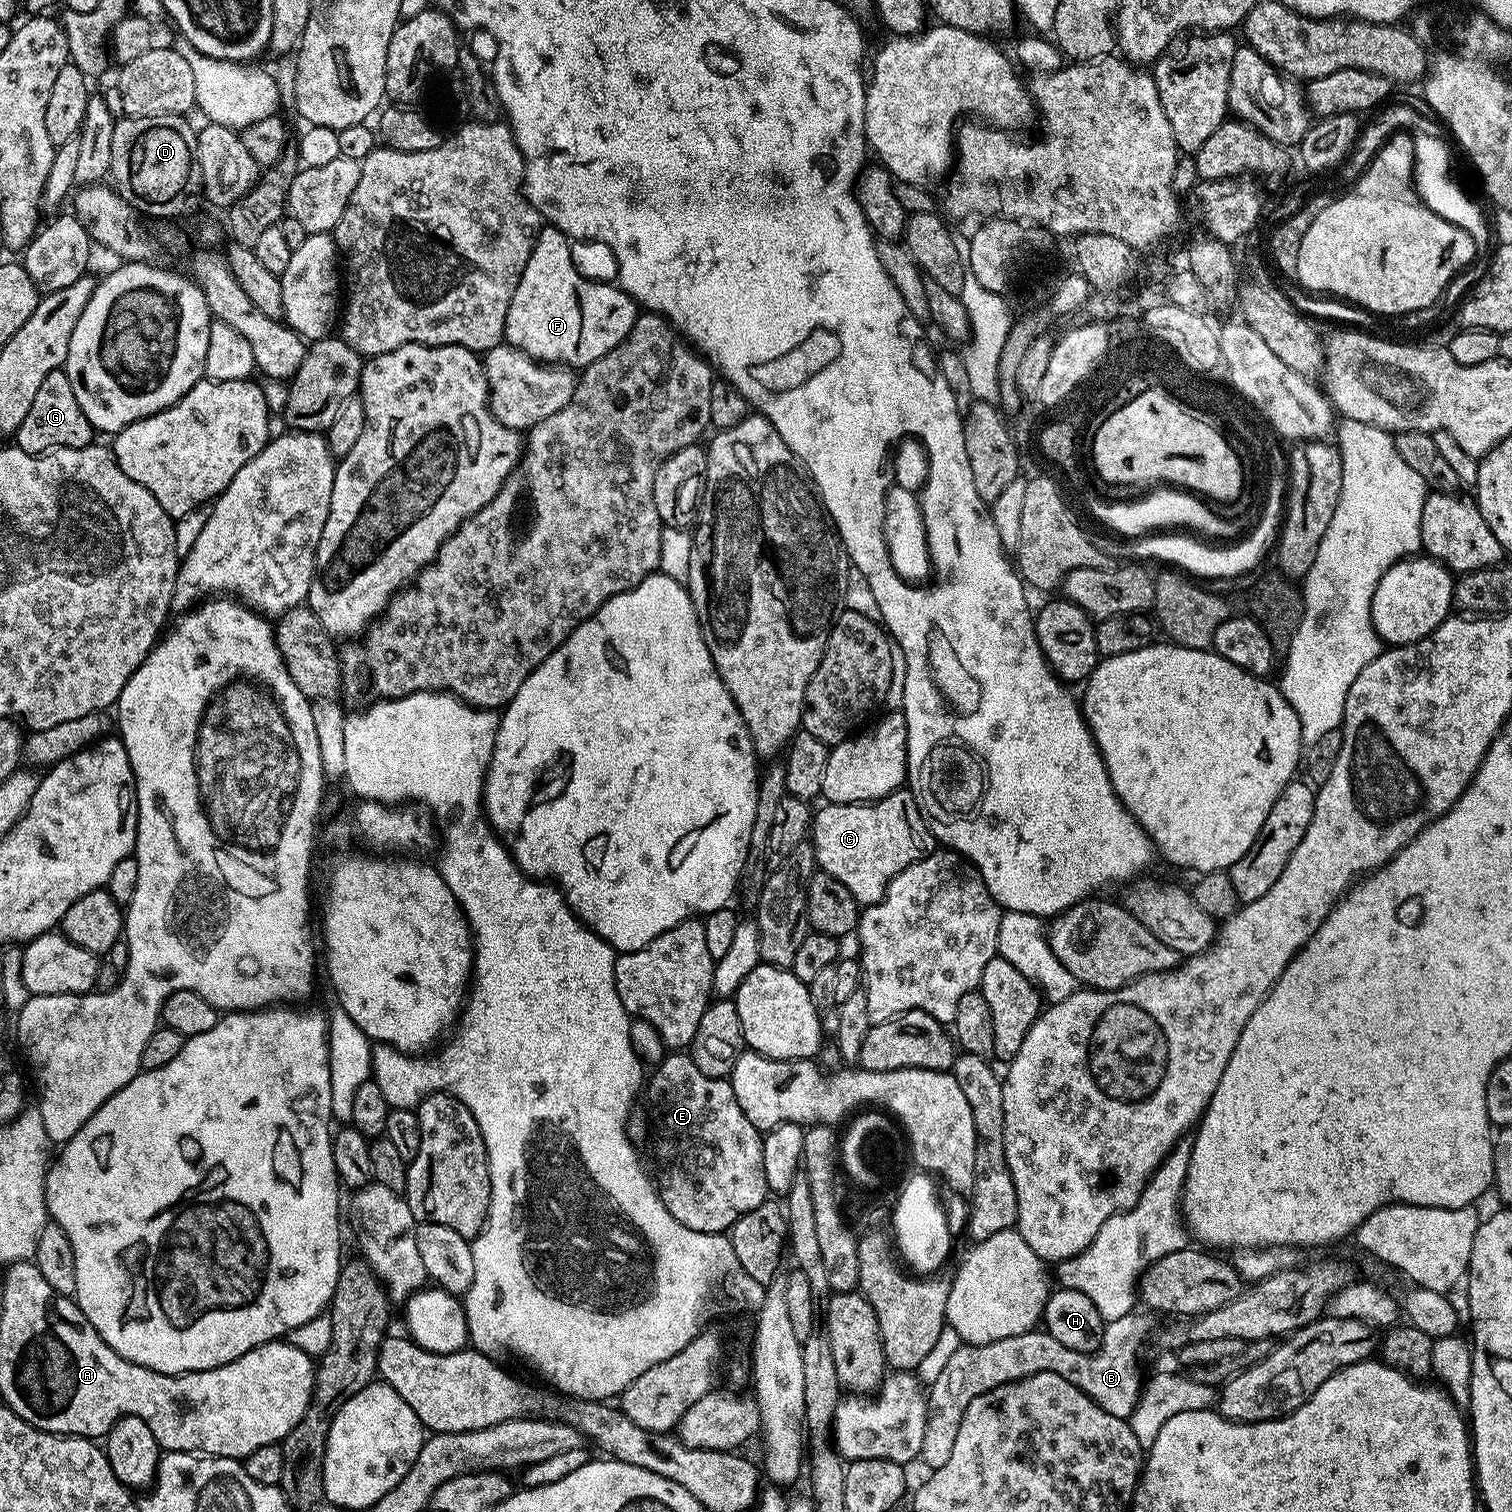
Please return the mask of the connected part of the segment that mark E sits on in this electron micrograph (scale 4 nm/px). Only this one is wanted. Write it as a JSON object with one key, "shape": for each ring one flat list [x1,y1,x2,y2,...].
{"shape":[[665,1055,664,1059,651,1069,650,1075,646,1080,646,1092,647,1088,648,1112,646,1111,646,1116,650,1121,652,1156,656,1159,654,1184,660,1193,660,1201,666,1206,666,1210,670,1210,670,1214,675,1220,682,1222,682,1226,690,1226,690,1230,714,1232,717,1234,727,1233,731,1229,732,1223,738,1218,742,1218,742,1214,754,1210,754,1206,758,1206,763,1200,769,1199,770,1193,768,1191,768,1183,766,1182,766,1170,762,1170,762,1133,753,1126,750,1118,746,1118,746,1114,742,1114,742,1106,738,1106,738,1098,734,1098,731,1079,710,1078,706,1074,702,1074,702,1070,698,1070,698,1066,694,1066,691,1055]]}

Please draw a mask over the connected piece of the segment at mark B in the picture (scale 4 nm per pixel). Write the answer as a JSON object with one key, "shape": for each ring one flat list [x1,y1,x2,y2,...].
{"shape":[[1133,1314,1105,1323,1104,1337,1100,1349,1096,1352,1070,1350,1070,1346,1062,1346,1058,1338,1043,1330,1033,1330,1019,1334,1018,1337,990,1342,988,1345,964,1344,956,1354,951,1355,950,1362,943,1367,942,1374,927,1393,928,1421,926,1434,922,1434,919,1459,924,1460,925,1469,928,1470,946,1466,946,1461,950,1459,950,1454,954,1450,954,1438,966,1414,966,1406,970,1406,974,1398,998,1386,1013,1384,1015,1380,1039,1372,1053,1372,1066,1378,1066,1382,1076,1384,1095,1404,1102,1406,1106,1414,1114,1414,1118,1418,1128,1420,1134,1406,1140,1401,1142,1376,1140,1380,1136,1355,1139,1354,1147,1336,1147,1318]]}

